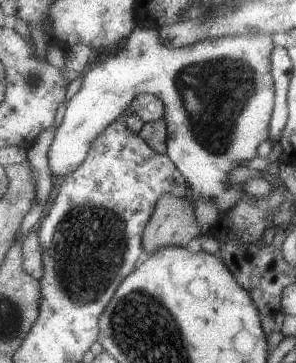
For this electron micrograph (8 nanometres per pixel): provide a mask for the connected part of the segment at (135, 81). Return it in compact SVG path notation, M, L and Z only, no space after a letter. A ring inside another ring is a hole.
M138 25L119 53L85 70L81 89L70 98L66 117L57 129L49 149L49 165L53 179L63 178L77 171L91 149L91 143L121 115L129 113L133 100L139 94L153 94L164 101L168 123L168 149L166 153L185 175L192 191L193 201L214 198L218 217L231 211L243 197L242 184L229 184L229 175L237 166L261 155L259 145L270 139L270 123L276 101L275 78L271 73L271 55L275 51L273 35L235 35L221 39L205 39L187 47L175 48L163 43L158 28Z

